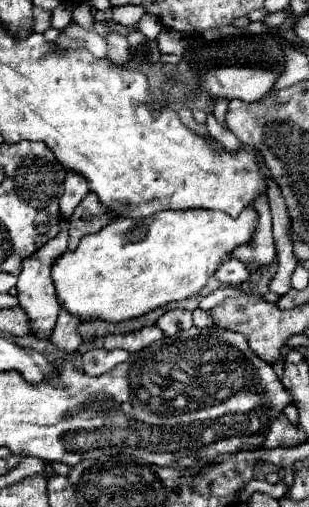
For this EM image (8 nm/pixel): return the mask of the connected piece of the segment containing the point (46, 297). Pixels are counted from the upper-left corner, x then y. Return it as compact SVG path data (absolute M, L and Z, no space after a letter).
M61 219L61 233L51 239L47 245L43 245L35 257L27 257L23 261L23 269L19 275L19 283L17 283L17 299L21 309L27 313L29 319L29 329L37 339L49 339L53 329L55 329L55 321L57 321L57 313L61 309L57 295L55 295L55 287L53 287L53 279L51 279L51 267L55 263L55 259L67 251L67 229L69 223L65 219Z

